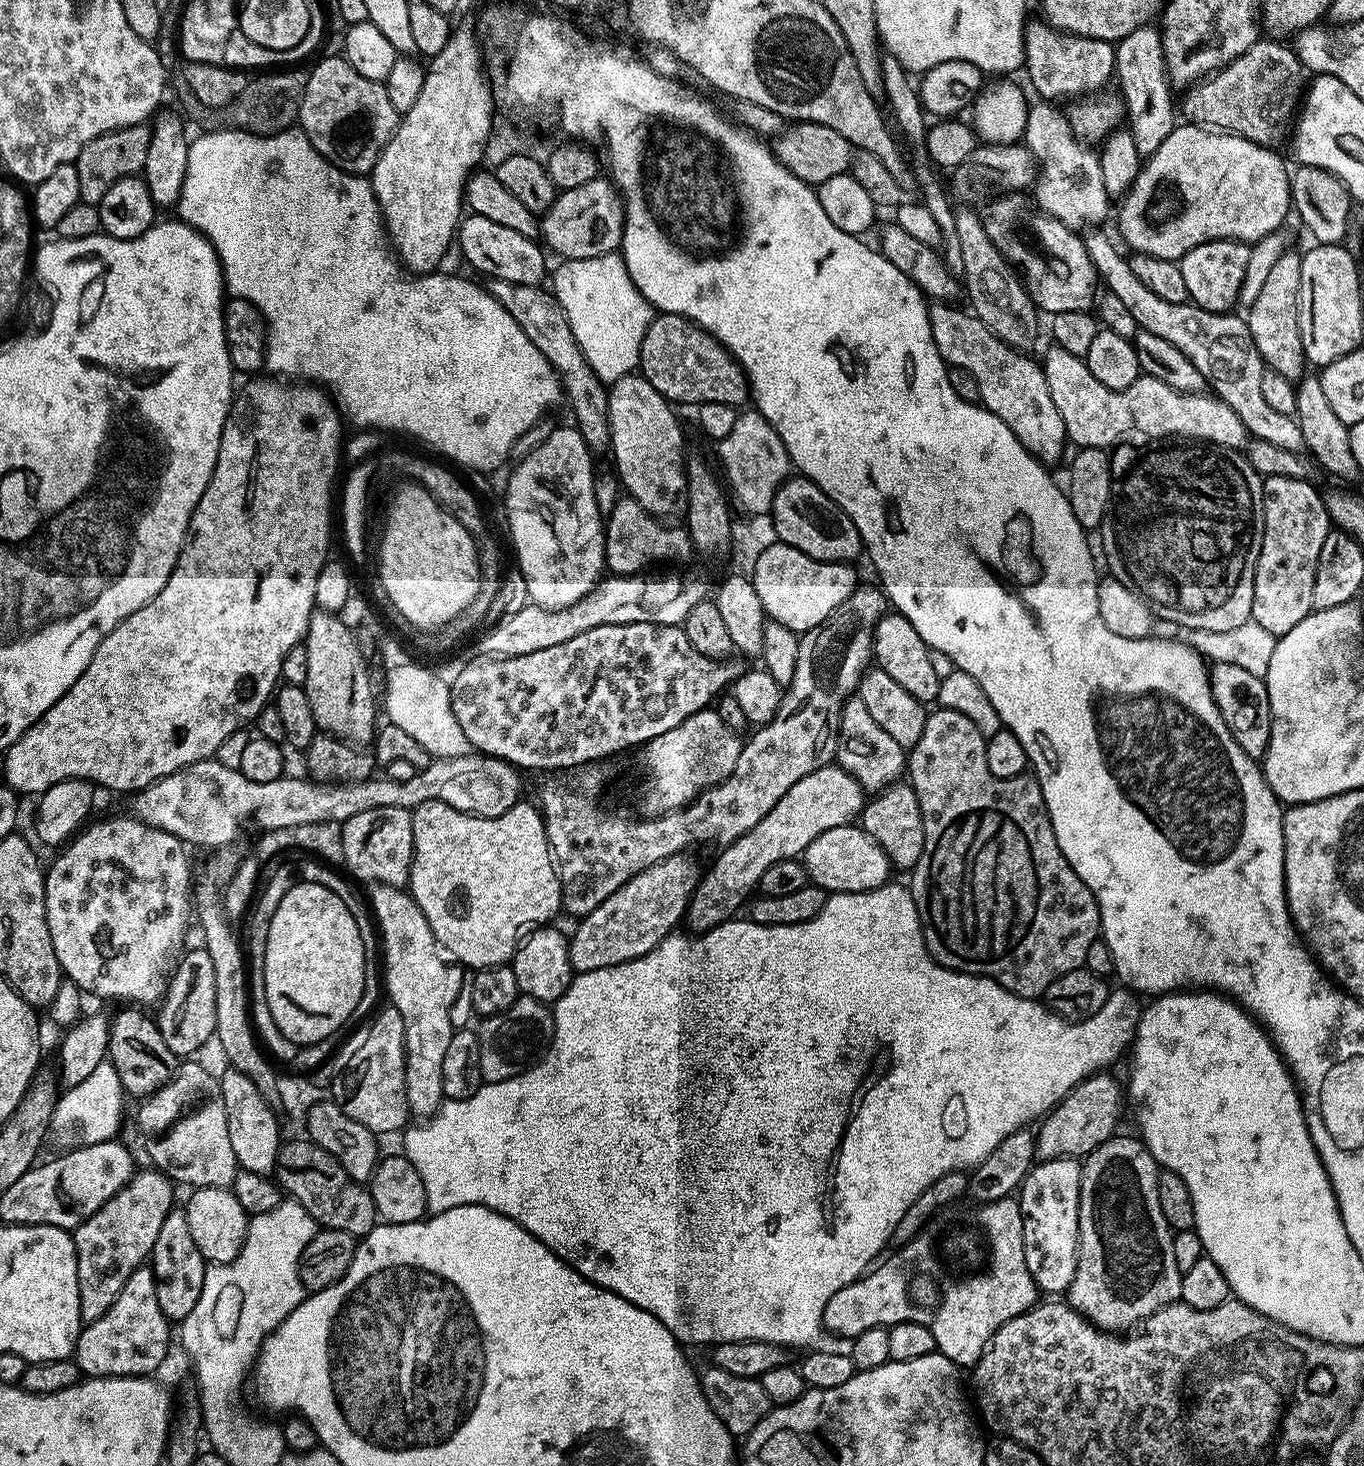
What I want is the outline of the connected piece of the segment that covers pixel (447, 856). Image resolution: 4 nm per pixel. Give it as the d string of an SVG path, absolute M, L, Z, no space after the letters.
M431 800L425 804L420 804L412 812L414 854L412 855L410 895L422 910L422 914L430 922L430 926L434 930L438 942L442 942L442 946L446 946L446 950L450 950L450 954L454 954L461 964L472 970L495 968L497 964L508 964L516 954L518 941L521 939L520 931L527 924L532 924L531 926L544 926L549 922L555 921L552 919L555 918L556 911L559 913L562 908L560 878L548 846L548 835L544 829L543 815L535 803L524 803L517 802L513 808L506 810L506 814L502 814L501 816L471 816L469 812L454 810L450 805L442 803L441 800Z

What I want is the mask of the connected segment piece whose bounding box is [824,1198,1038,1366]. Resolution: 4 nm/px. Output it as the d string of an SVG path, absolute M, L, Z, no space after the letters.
M1016 1198L1006 1200L995 1200L989 1204L980 1204L972 1206L969 1212L963 1212L963 1207L953 1206L945 1208L944 1211L936 1213L929 1220L928 1225L915 1236L908 1244L901 1244L895 1249L889 1260L881 1259L867 1274L854 1281L850 1286L846 1286L842 1290L838 1290L838 1294L834 1294L834 1298L830 1298L830 1302L824 1307L824 1326L830 1333L836 1336L845 1336L851 1338L862 1334L862 1330L870 1330L871 1328L879 1328L881 1326L891 1326L901 1324L902 1322L918 1322L922 1326L926 1326L926 1330L930 1330L930 1334L934 1334L934 1342L937 1349L946 1358L950 1358L957 1366L975 1366L980 1361L980 1356L984 1353L992 1335L1006 1322L1010 1322L1010 1318L1018 1318L1018 1314L1029 1312L1031 1308L1037 1307L1038 1289L1034 1278L1030 1274L1030 1270L1026 1266L1026 1250L1024 1249L1024 1223L1022 1222L1022 1214L1020 1213L1020 1201Z

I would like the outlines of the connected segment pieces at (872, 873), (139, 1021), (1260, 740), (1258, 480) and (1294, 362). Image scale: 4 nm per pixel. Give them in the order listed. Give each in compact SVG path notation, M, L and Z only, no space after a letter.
M855 823L834 826L834 830L826 830L806 846L802 854L802 863L808 872L808 879L819 888L825 888L830 894L837 892L869 892L875 888L881 888L883 884L889 883L890 861L888 855L868 836L863 828Z
M136 1006L121 1008L124 1009L116 1017L113 1015L110 1020L107 1059L114 1066L119 1087L129 1097L147 1098L163 1089L160 1087L171 1078L172 1071L178 1064L178 1058L170 1050L170 1046L162 1042L162 1034L156 1021L151 1015L147 1016L144 1013L147 1011Z
M1230 662L1212 664L1210 668L1212 697L1226 722L1226 726L1234 734L1234 742L1246 750L1248 757L1254 761L1263 761L1270 742L1270 702L1263 676L1250 674L1250 670L1242 670L1242 666L1230 666Z
M1172 438L1172 439L1169 439L1169 440L1168 440L1168 441L1167 441L1167 442L1152 442L1152 443L1149 443L1149 444L1152 444L1152 445L1150 445L1150 446L1149 446L1149 448L1148 448L1148 449L1146 449L1146 450L1145 450L1145 452L1144 452L1144 453L1142 453L1142 454L1141 454L1141 456L1140 456L1140 457L1138 457L1138 458L1137 458L1137 460L1136 460L1136 461L1134 461L1134 462L1133 462L1133 464L1132 464L1132 469L1130 469L1130 470L1129 470L1129 472L1128 472L1128 473L1126 473L1126 474L1125 474L1125 476L1124 476L1124 477L1122 477L1122 478L1121 478L1121 480L1120 480L1120 477L1119 477L1119 480L1118 480L1118 483L1117 483L1117 484L1116 484L1116 485L1115 485L1115 487L1113 487L1113 489L1112 489L1112 501L1111 501L1111 502L1110 502L1110 503L1108 503L1108 509L1107 509L1107 510L1106 510L1106 514L1105 514L1105 515L1104 515L1104 522L1103 522L1103 524L1101 524L1101 525L1100 525L1100 527L1099 527L1099 529L1098 529L1098 535L1100 535L1100 544L1101 544L1101 546L1102 546L1102 547L1104 547L1104 556L1105 556L1105 558L1106 558L1106 559L1108 559L1108 568L1107 568L1107 571L1108 571L1108 572L1109 572L1109 573L1110 573L1110 575L1111 575L1111 576L1112 576L1112 577L1113 577L1113 578L1115 578L1115 580L1124 580L1124 579L1125 579L1125 577L1127 577L1127 579L1128 579L1128 580L1129 580L1129 581L1131 581L1131 583L1132 583L1132 584L1133 584L1133 585L1135 585L1135 587L1136 587L1136 588L1137 588L1137 589L1138 589L1138 591L1139 591L1139 593L1140 593L1140 595L1141 595L1141 596L1143 596L1143 597L1144 597L1144 599L1145 599L1145 600L1147 600L1147 601L1148 601L1148 603L1149 603L1149 604L1151 604L1151 605L1152 605L1152 607L1153 607L1153 609L1154 609L1154 612L1155 612L1155 615L1156 615L1156 616L1157 616L1157 617L1159 617L1159 619L1160 619L1160 616L1161 616L1161 618L1162 618L1162 619L1164 619L1164 620L1169 620L1169 622L1170 622L1170 623L1172 623L1172 624L1181 624L1181 626L1182 626L1182 628L1181 628L1181 629L1184 629L1184 630L1187 630L1187 629L1190 629L1190 628L1193 628L1193 629L1194 629L1194 630L1234 630L1234 626L1242 626L1242 622L1246 622L1246 621L1247 621L1247 620L1250 620L1250 619L1252 619L1252 603L1253 603L1253 602L1254 602L1254 574L1255 574L1255 573L1256 573L1256 563L1257 563L1257 562L1258 562L1258 554L1259 554L1259 553L1260 553L1260 551L1261 551L1261 550L1262 550L1262 534L1263 534L1263 533L1264 533L1264 480L1263 480L1263 479L1262 479L1262 478L1261 478L1261 477L1260 477L1260 476L1259 476L1259 474L1257 474L1257 472L1256 472L1256 471L1255 471L1255 470L1254 470L1254 466L1250 466L1250 462L1249 462L1249 461L1248 461L1248 457L1247 457L1247 455L1245 455L1245 453L1244 453L1244 452L1243 452L1243 451L1240 451L1240 450L1237 450L1237 449L1234 449L1234 448L1223 448L1223 447L1222 447L1222 446L1218 446L1218 445L1217 445L1217 444L1213 444L1213 443L1211 443L1211 442L1201 442L1201 441L1199 441L1199 440L1190 440L1190 439L1187 439L1187 438Z
M1289 250L1282 254L1270 274L1258 298L1247 309L1248 329L1254 338L1254 346L1271 371L1282 374L1282 378L1296 382L1305 375L1306 361L1302 350L1302 334L1298 330L1298 302L1300 301L1300 279L1302 278L1301 253Z

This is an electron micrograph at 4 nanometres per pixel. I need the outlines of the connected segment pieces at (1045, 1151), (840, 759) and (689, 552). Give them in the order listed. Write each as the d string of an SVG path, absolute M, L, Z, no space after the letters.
M1107 1071L1087 1076L1064 1100L1060 1101L1047 1116L1039 1121L1035 1129L1036 1160L1062 1160L1083 1158L1092 1153L1102 1142L1117 1135L1120 1111L1126 1108L1126 1092Z
M858 694L848 697L840 712L834 758L837 765L846 769L868 794L884 791L889 785L897 783L905 773L907 765L906 750L871 717L870 710L866 709Z
M617 499L604 529L604 562L609 573L635 576L643 573L647 564L656 564L659 560L688 560L691 556L694 556L691 534L684 526L651 516L634 499Z

